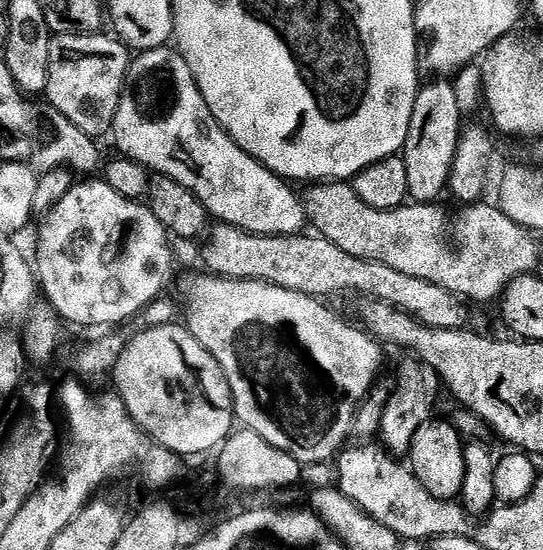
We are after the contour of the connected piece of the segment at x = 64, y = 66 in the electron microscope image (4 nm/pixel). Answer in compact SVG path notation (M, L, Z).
M106 32L97 33L59 33L51 42L49 51L49 79L45 94L46 104L52 105L69 123L81 127L89 136L99 139L102 133L110 134L115 124L115 112L119 106L119 97L123 94L123 85L127 82L127 66L129 64L128 46L118 37Z

